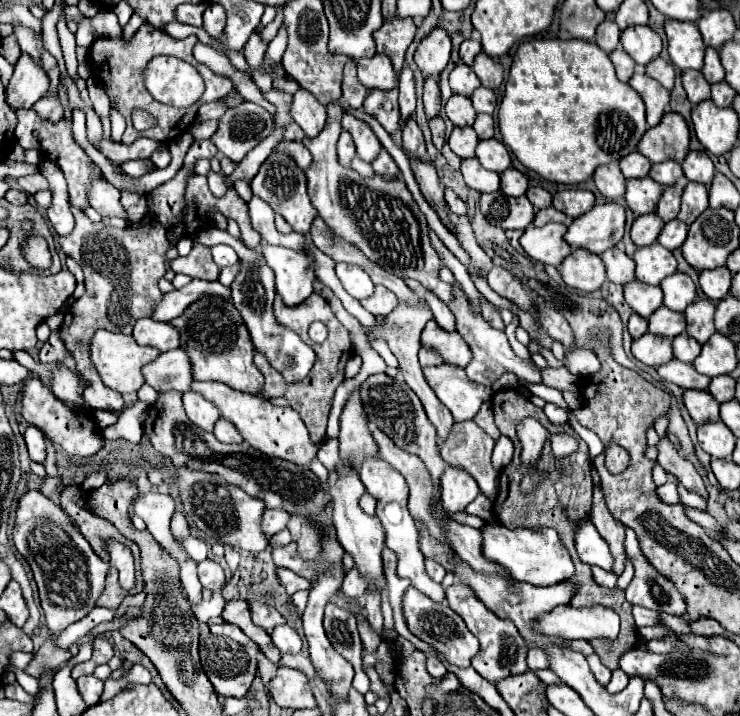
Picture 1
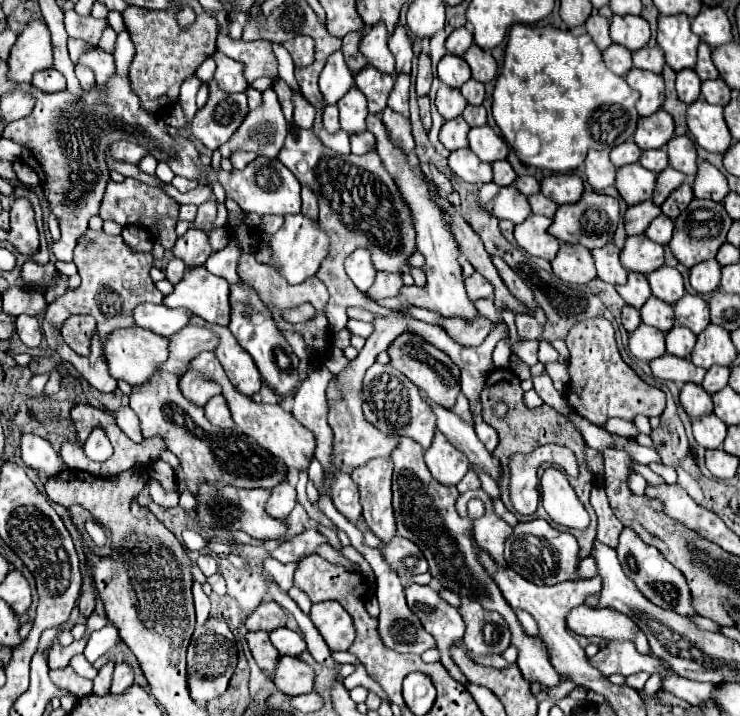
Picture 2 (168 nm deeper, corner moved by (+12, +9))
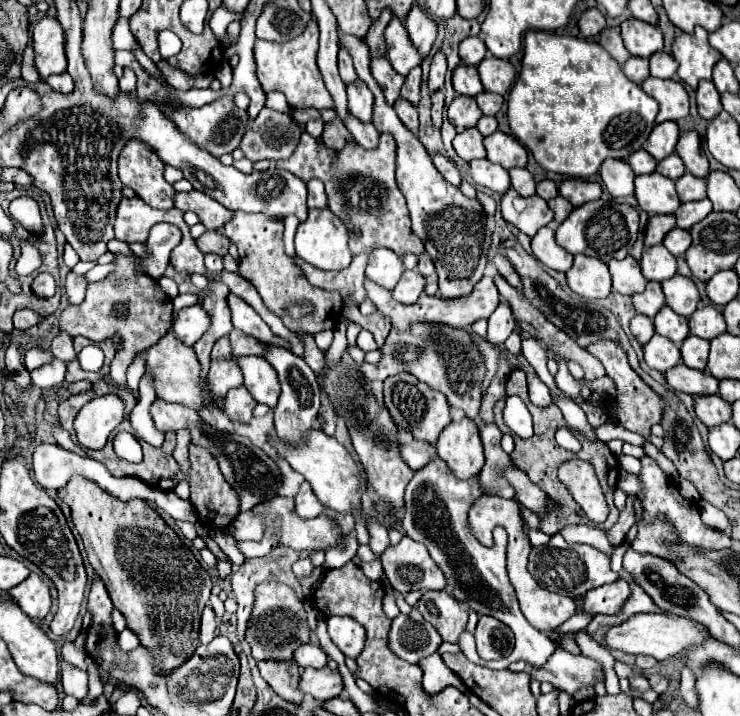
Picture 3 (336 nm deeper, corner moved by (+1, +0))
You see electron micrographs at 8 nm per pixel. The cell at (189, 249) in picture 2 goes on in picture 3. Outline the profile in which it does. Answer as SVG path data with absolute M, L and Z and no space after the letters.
M207 230L205 234L201 234L197 238L197 246L203 254L219 254L219 256L225 256L227 250L229 250L229 238L221 232L213 232L213 230Z

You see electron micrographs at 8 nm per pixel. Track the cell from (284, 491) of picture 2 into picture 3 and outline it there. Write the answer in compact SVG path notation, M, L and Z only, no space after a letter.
M307 482L301 484L301 488L295 496L295 510L301 518L315 518L323 512L323 506L319 504L317 496L311 492L311 486Z

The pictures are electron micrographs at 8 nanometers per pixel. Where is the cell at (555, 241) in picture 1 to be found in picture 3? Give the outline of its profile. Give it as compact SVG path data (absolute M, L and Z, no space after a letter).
M543 226L533 238L531 238L533 254L547 266L559 272L567 272L573 264L573 254L563 250L555 242L555 232L549 226Z

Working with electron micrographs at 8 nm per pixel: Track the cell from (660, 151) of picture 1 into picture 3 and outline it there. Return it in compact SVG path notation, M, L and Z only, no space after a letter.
M663 122L657 124L651 132L651 136L645 142L645 150L655 158L663 160L675 152L675 144L679 140L679 126L675 122Z

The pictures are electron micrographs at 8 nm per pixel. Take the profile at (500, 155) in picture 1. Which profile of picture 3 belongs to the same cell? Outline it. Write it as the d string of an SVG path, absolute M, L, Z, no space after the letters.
M501 130L485 138L485 148L487 158L495 164L501 164L505 170L527 164L527 148L515 136L505 134Z

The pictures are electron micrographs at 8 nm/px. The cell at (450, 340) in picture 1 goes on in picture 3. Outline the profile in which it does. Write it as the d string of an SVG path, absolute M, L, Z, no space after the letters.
M501 302L497 306L497 310L489 316L489 332L487 338L493 344L503 344L507 340L507 336L515 330L517 322L515 316L511 312L511 306L507 306L507 302Z

